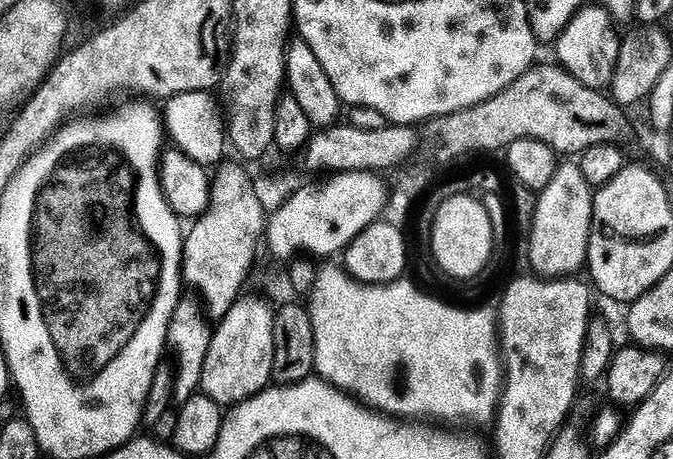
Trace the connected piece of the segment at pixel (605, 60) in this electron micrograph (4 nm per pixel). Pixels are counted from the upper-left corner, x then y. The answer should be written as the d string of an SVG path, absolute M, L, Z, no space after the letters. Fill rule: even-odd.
M584 6L576 16L560 31L560 36L554 41L556 47L555 59L561 68L578 78L587 88L604 90L611 85L614 70L618 66L621 33L616 33L617 25L610 13L599 6Z

